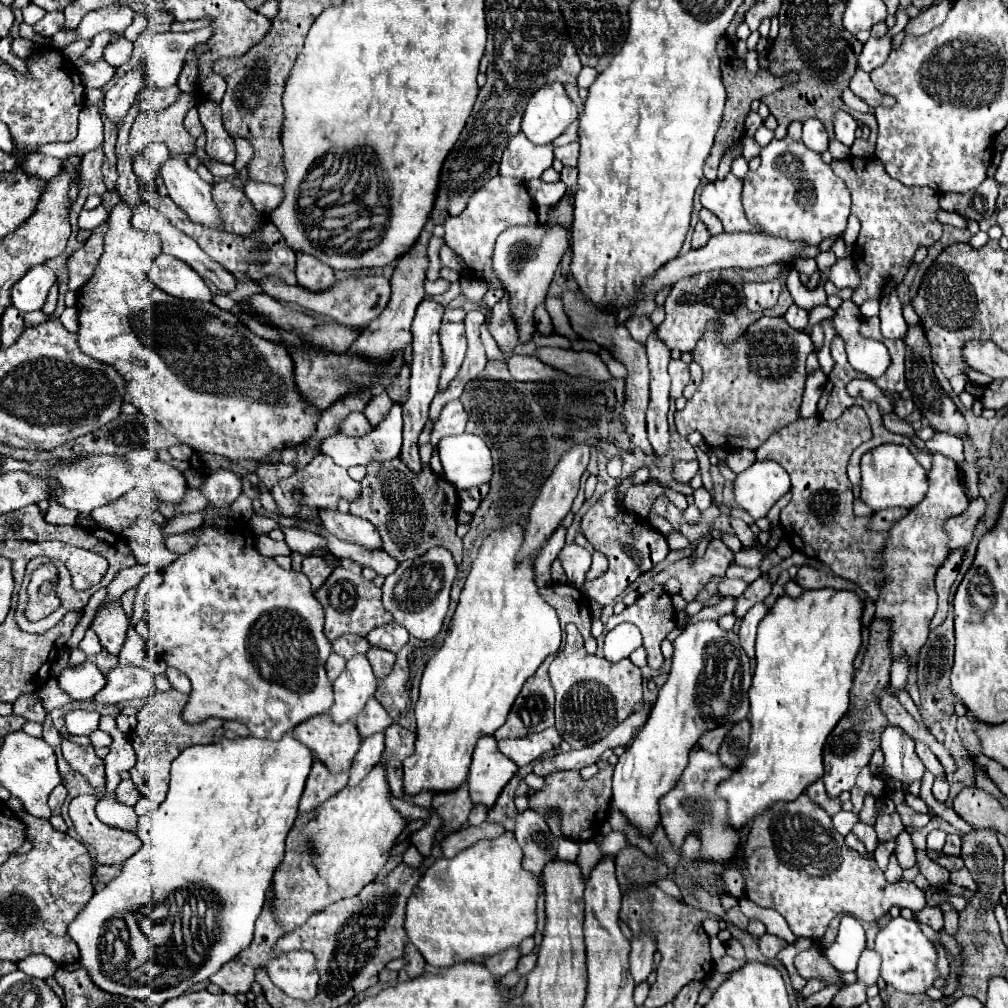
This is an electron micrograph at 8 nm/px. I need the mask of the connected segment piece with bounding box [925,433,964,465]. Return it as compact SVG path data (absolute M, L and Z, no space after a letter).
M937 433L930 440L925 442L926 447L932 452L938 452L948 456L958 465L964 460L963 442L955 436Z

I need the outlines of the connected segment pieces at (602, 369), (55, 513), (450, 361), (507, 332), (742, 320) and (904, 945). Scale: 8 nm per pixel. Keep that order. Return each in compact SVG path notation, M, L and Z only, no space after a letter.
M538 348L536 358L544 364L550 364L558 370L576 376L588 376L590 380L610 380L612 374L608 372L602 358L594 352L574 352L562 348Z
M52 502L48 512L46 512L46 522L52 525L75 525L78 512L62 508L60 504Z
M442 324L440 326L440 344L444 352L444 368L440 374L440 392L456 378L460 364L466 354L466 336L464 324Z
M504 296L494 306L494 310L490 310L490 314L494 314L494 318L490 316L490 326L488 326L492 338L496 340L500 350L512 352L512 348L518 344L518 338L516 338L514 318L512 318L512 314L508 310L508 296Z
M770 264L754 270L742 270L742 268L728 268L728 270L710 270L702 272L696 276L688 276L672 286L670 296L666 298L666 320L656 328L658 336L674 350L678 348L680 352L692 352L696 342L702 338L706 322L708 320L718 320L722 326L722 338L724 342L732 344L748 324L756 322L764 312L750 312L744 304L744 292L742 292L742 282L752 280L752 278L766 278L766 280L776 280L782 274L780 264Z
M902 916L892 918L888 926L876 936L876 952L882 956L880 974L886 984L892 984L900 992L920 994L926 992L936 980L936 950L930 940L920 932L914 920L904 920Z

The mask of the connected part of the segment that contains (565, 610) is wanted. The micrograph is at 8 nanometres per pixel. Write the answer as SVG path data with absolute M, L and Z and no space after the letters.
M546 586L538 590L540 596L556 610L560 624L572 622L578 626L580 634L584 636L584 646L588 652L596 652L596 638L590 634L590 600L588 596L570 586Z

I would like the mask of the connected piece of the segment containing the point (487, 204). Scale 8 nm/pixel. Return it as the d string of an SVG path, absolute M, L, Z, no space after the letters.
M494 176L488 180L482 188L478 188L472 198L468 200L468 206L458 214L446 220L446 244L464 258L468 266L474 266L476 274L492 288L502 288L502 284L492 274L492 250L494 242L500 232L504 232L510 226L518 224L536 224L536 208L532 204L532 198L526 190L526 184L522 180L512 180L504 176Z

